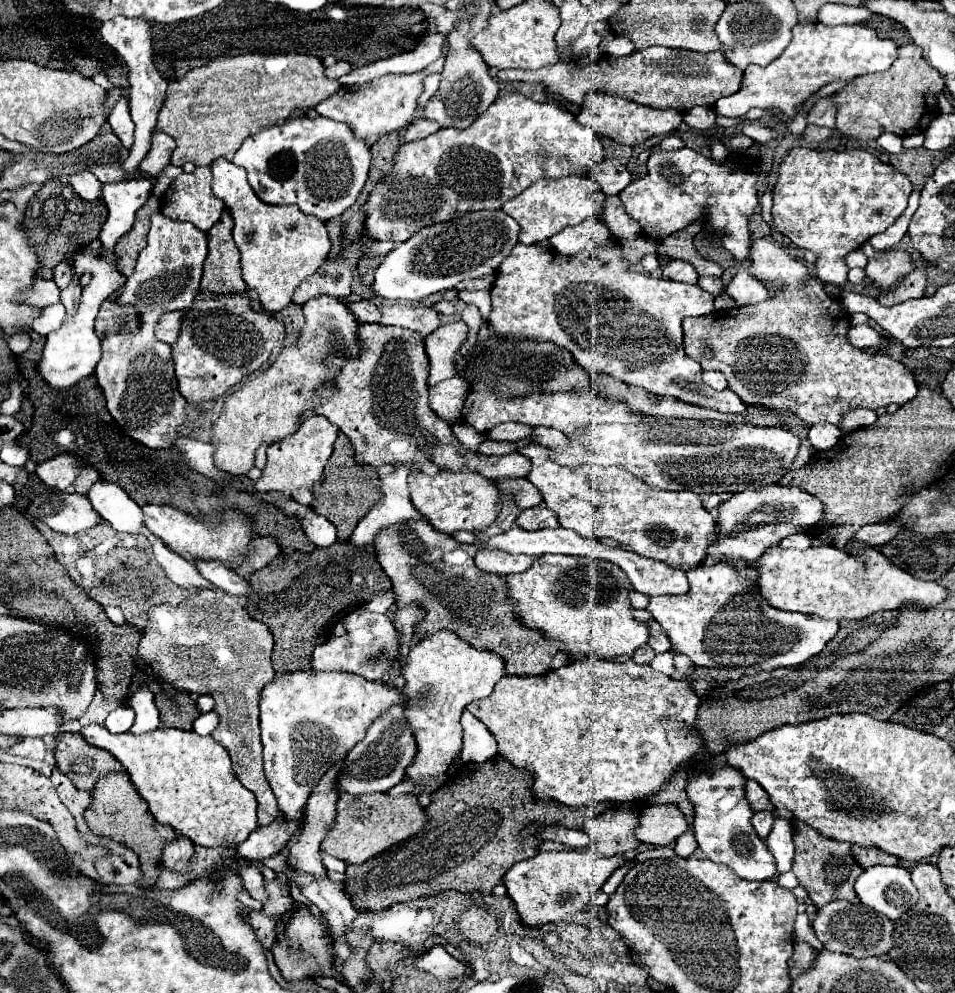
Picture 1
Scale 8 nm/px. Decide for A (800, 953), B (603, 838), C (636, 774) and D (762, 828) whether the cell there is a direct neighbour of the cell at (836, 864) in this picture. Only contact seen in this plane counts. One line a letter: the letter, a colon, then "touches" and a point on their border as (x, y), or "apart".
A: apart
B: apart
C: apart
D: apart

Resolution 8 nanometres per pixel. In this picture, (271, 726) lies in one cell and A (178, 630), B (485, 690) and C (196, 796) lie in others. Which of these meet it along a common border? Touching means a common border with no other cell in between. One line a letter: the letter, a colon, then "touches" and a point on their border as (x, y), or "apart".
A: touches (262, 748)
B: touches (403, 694)
C: apart

